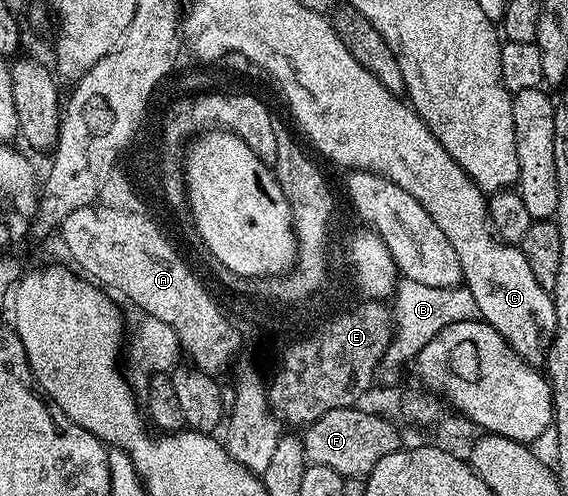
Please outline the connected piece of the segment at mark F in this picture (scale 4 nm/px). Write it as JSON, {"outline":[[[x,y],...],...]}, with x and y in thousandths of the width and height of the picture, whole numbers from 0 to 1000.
{"outline":[[[620,819],[577,829],[535,869],[537,921],[549,938],[574,940],[607,964],[646,960],[674,919],[708,905],[710,877],[685,851],[683,841],[636,831]]]}

